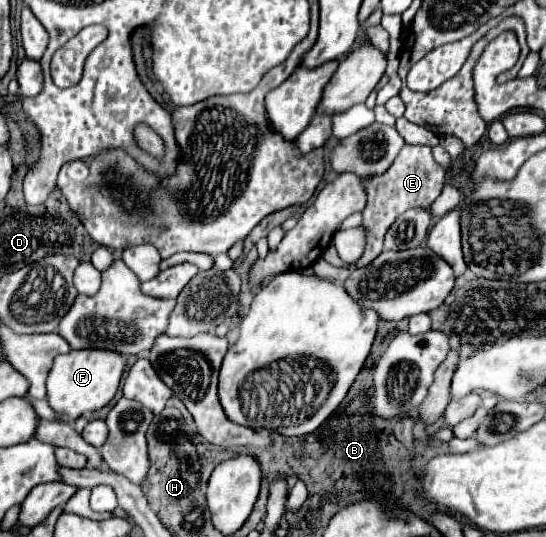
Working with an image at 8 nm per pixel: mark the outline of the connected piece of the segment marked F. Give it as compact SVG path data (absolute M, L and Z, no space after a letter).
M74 349L66 355L58 355L54 359L52 371L46 381L50 407L64 421L74 421L84 413L102 409L116 395L124 367L126 367L126 357L114 351L102 351L102 349L78 349L76 351Z

